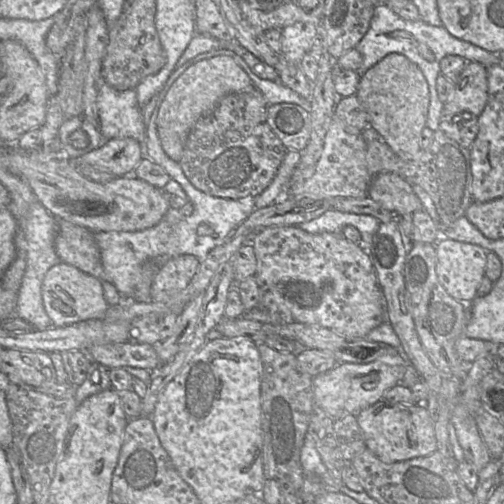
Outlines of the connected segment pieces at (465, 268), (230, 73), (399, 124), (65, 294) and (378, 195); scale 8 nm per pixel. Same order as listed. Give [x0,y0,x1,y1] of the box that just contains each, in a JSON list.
[[435,238,487,304],[156,56,255,162],[356,53,430,157],[42,262,109,327],[368,172,423,214]]

